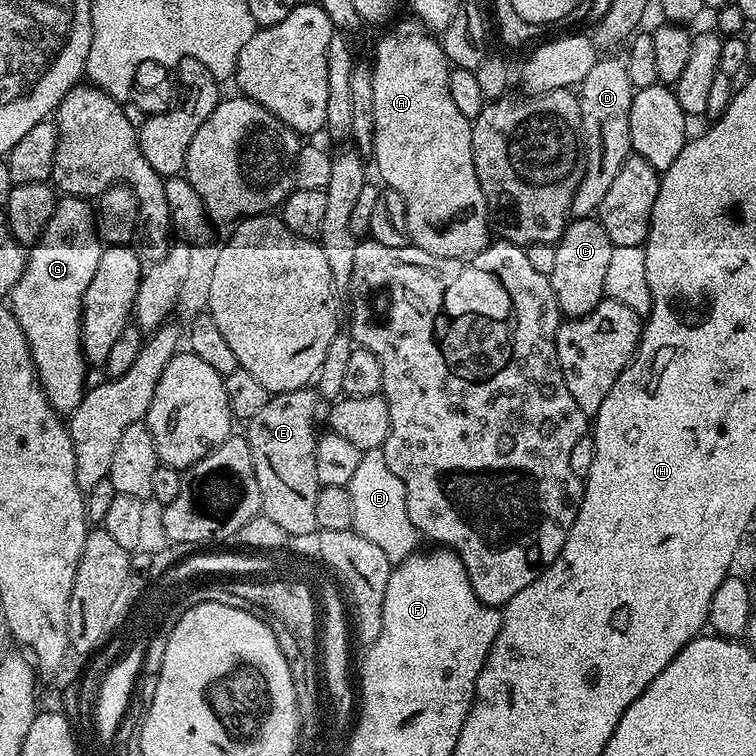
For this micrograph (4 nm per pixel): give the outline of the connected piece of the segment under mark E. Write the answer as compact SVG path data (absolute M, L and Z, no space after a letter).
M311 387L299 388L293 392L278 392L269 395L266 407L246 422L246 439L254 462L254 478L258 478L260 511L263 516L270 518L270 522L282 526L289 538L308 536L317 531L314 506L318 502L322 485L314 470L318 431L316 432L316 424L312 419L316 416L316 404L318 405L318 396Z

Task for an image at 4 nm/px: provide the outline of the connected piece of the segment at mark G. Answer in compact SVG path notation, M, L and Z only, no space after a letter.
M64 196L57 199L44 232L39 240L31 245L21 277L10 293L10 307L14 318L18 318L18 326L22 326L22 334L26 336L32 364L36 367L36 378L40 381L44 397L57 414L71 414L78 402L82 402L86 391L84 379L87 378L90 368L80 346L80 315L84 309L86 286L90 286L94 270L98 270L101 251L102 241L96 235L93 205L82 196Z

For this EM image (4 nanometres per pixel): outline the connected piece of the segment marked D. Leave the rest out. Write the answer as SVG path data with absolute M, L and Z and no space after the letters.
M601 55L590 66L590 74L578 86L582 110L582 175L580 185L572 199L573 217L591 217L599 213L602 198L610 190L618 170L628 161L632 152L630 142L630 102L633 86L626 74L626 59L620 56Z

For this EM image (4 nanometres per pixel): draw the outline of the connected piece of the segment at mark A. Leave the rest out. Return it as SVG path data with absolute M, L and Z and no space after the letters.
M415 18L407 19L397 19L388 28L393 27L377 42L376 61L370 64L372 81L374 82L374 134L372 135L372 155L370 160L371 163L376 163L376 172L384 179L383 183L389 188L398 190L398 194L402 194L402 202L406 202L408 239L415 247L426 250L435 256L444 256L446 258L475 256L477 252L488 247L490 243L490 237L488 237L488 228L490 232L490 213L486 198L482 194L482 186L478 182L478 174L474 170L474 158L472 157L472 121L466 119L459 112L458 106L454 106L454 98L450 98L450 78L448 77L450 65L448 59L444 57L443 43L433 33L429 32L419 20Z

